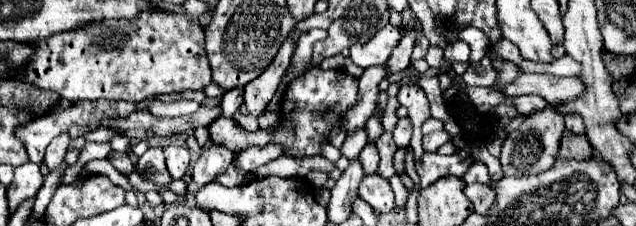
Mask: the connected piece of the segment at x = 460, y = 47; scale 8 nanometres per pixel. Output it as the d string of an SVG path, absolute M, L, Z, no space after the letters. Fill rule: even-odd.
M460 39L454 41L454 43L448 43L448 47L444 49L444 57L450 59L450 63L468 61L468 55L470 55L470 47Z

